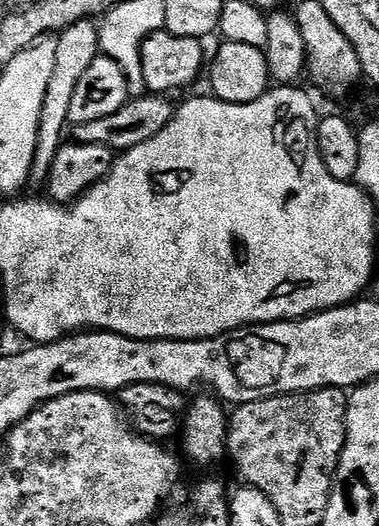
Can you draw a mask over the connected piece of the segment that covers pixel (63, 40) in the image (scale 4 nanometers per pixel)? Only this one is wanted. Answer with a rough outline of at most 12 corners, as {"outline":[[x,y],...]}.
{"outline":[[93,18],[56,37],[32,179],[48,181],[71,98],[102,51]]}

